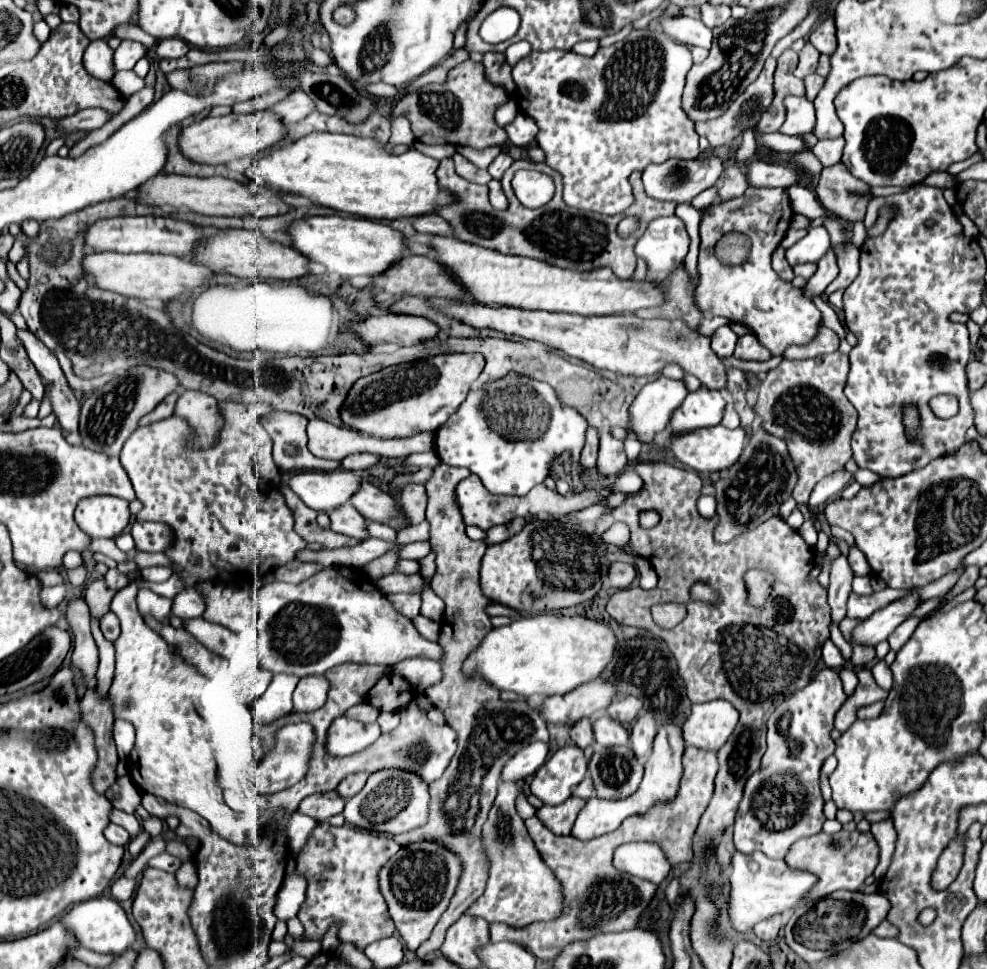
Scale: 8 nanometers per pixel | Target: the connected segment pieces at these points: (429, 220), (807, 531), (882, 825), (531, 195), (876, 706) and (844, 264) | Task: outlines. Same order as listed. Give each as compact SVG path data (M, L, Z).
M428 214L424 218L416 218L414 228L422 234L432 234L432 236L454 236L454 228L444 222L442 216L438 214Z
M806 520L798 532L800 532L800 536L802 536L810 546L814 546L814 544L816 544L816 534L818 534L818 532L816 532L816 528L814 528L814 522L812 522L812 520Z
M886 818L882 822L872 824L872 834L878 840L880 846L880 864L874 870L874 878L880 880L884 876L884 872L888 870L890 862L892 862L892 854L894 854L894 846L896 846L896 830L894 830L894 820Z
M518 170L512 180L512 188L516 198L528 208L540 208L554 196L554 180L534 170Z
M878 700L878 702L858 710L858 718L876 718L876 716L880 716L882 710L884 710L884 700Z
M844 228L844 244L838 244L832 248L838 260L840 274L838 278L826 288L826 294L832 294L834 290L846 290L852 280L858 274L858 248L852 242L852 228Z

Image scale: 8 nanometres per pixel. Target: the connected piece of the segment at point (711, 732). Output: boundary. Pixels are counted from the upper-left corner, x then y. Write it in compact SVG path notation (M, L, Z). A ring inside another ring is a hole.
M712 700L694 704L688 716L682 736L686 744L718 752L732 736L740 714L728 700Z

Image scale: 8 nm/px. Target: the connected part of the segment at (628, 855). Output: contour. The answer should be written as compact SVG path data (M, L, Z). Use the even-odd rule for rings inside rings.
M632 842L620 846L614 854L614 866L654 884L660 884L672 868L662 848L654 842Z

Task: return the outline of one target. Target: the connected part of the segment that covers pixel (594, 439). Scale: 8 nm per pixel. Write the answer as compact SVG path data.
M588 428L586 432L586 444L582 450L582 466L584 468L594 468L596 466L596 456L598 456L598 432L596 428Z

